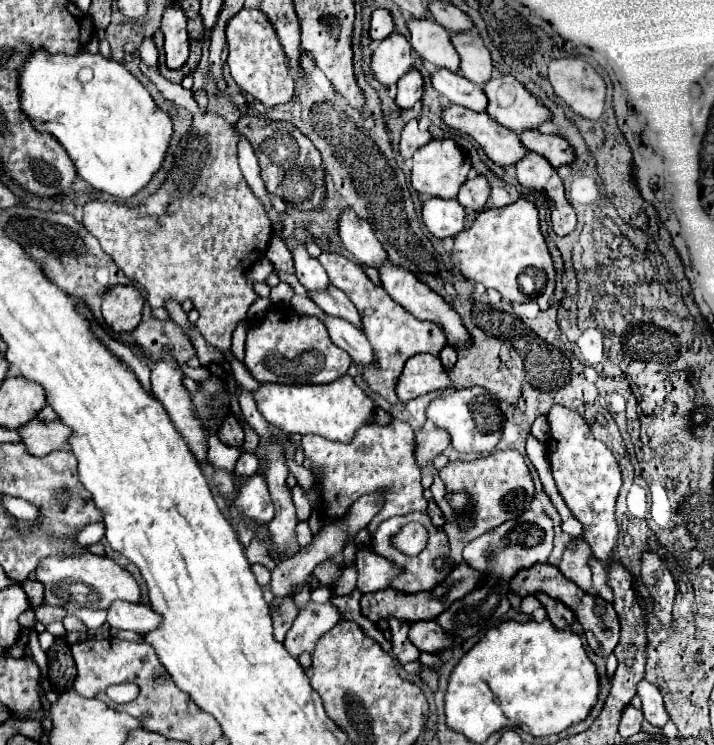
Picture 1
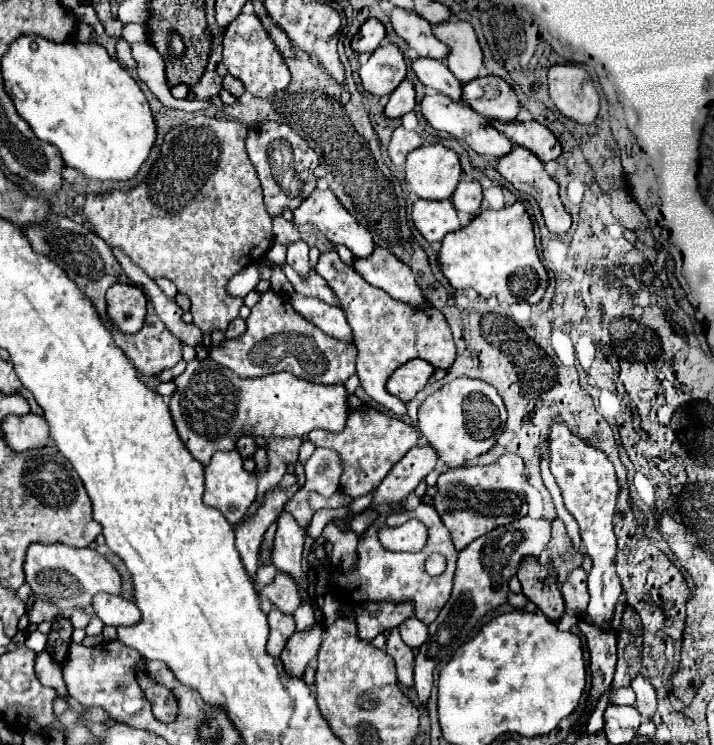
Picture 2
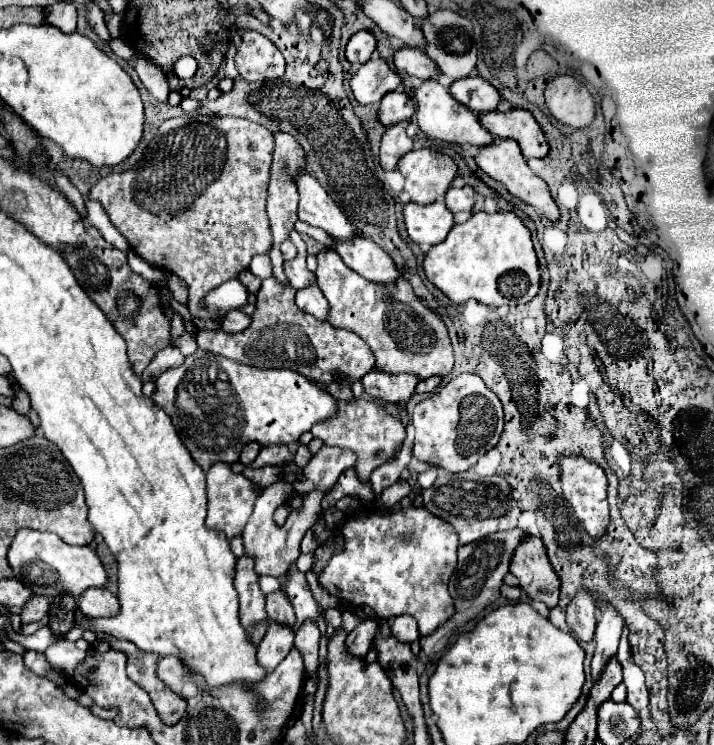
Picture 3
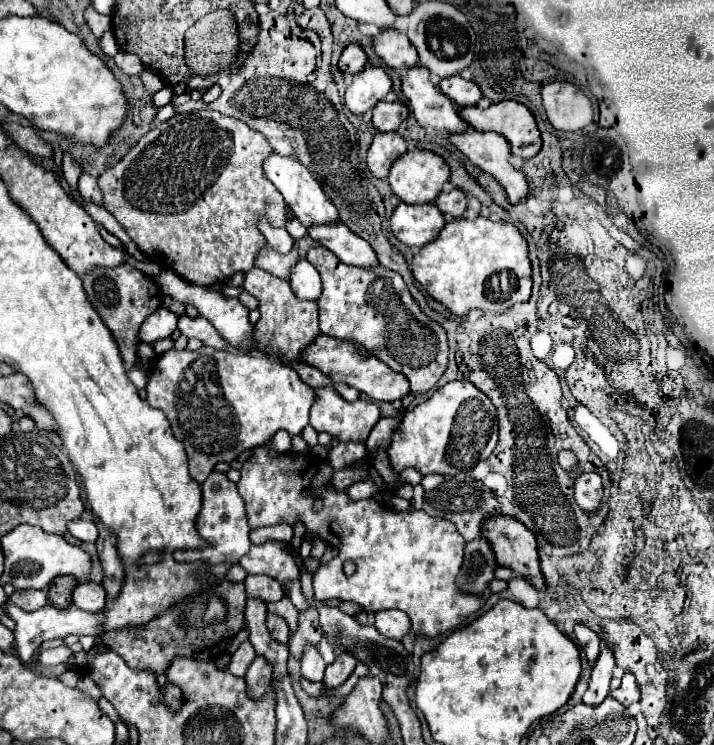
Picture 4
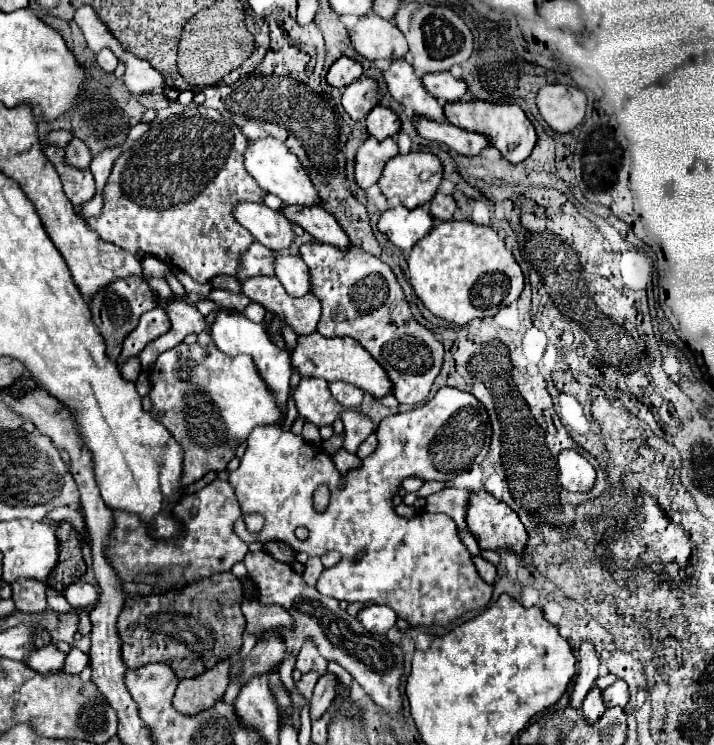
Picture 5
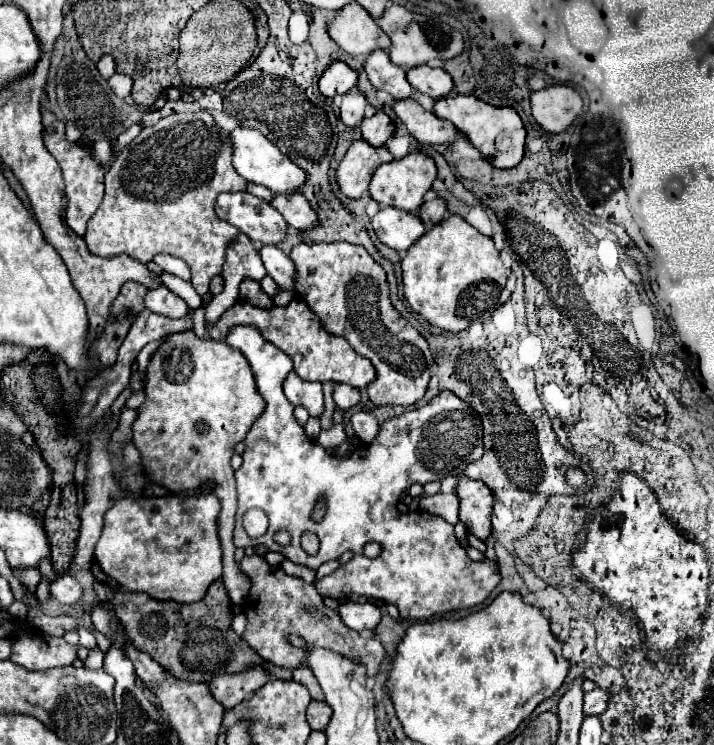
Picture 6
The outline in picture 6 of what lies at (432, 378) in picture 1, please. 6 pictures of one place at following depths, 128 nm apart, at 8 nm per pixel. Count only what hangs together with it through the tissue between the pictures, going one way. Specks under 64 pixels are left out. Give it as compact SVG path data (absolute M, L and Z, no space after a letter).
M294 298L286 308L272 306L270 310L252 306L244 300L238 300L234 306L230 306L220 316L220 320L216 320L214 324L206 322L206 332L212 340L224 340L234 326L258 328L260 334L264 336L264 340L272 342L274 346L278 346L282 352L286 352L292 358L294 372L304 380L310 380L310 382L328 382L330 380L330 382L340 382L340 384L348 384L354 388L366 388L366 384L370 384L376 378L376 372L374 372L370 360L358 356L352 350L352 346L346 342L346 338L328 334L322 326L320 318L300 298Z

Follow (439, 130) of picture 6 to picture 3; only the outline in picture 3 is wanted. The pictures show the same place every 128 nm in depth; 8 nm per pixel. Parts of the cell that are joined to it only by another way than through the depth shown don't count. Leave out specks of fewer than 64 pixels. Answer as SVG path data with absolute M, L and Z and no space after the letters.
M496 138L492 144L480 146L480 150L478 150L478 154L474 156L474 160L476 160L476 164L478 164L490 178L502 182L512 196L516 196L516 198L520 198L522 202L534 206L536 210L542 210L546 218L558 220L560 212L558 212L558 208L556 208L556 204L554 204L552 196L550 196L550 190L548 190L546 182L544 182L542 178L538 178L538 176L528 168L528 164L526 164L526 160L524 160L524 156L522 156L522 152L520 152L520 148L518 148L518 144L516 144L514 140L510 140L510 138Z

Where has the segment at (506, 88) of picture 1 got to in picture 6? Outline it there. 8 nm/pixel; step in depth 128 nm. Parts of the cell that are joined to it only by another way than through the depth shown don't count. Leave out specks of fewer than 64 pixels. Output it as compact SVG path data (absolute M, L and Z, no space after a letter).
M428 64L408 68L406 78L408 78L408 82L414 90L418 90L422 94L428 94L434 100L442 98L446 92L450 92L454 88L450 74L446 74L440 68L432 68Z

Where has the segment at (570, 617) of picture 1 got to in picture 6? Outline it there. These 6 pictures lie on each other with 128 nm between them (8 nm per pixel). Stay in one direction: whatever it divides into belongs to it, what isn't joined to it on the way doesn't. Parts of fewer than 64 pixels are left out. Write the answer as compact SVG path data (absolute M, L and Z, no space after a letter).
M468 476L458 478L456 494L460 500L460 522L480 540L486 540L490 536L490 514L492 514L492 502L494 496L490 488L480 482L472 480Z

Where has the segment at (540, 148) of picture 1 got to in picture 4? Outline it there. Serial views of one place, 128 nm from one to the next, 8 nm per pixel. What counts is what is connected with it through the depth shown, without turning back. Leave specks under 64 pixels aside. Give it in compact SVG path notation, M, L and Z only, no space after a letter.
M504 100L504 102L498 102L498 104L490 104L488 108L480 108L480 106L466 106L466 108L460 108L458 110L460 118L468 122L468 126L472 126L474 130L478 132L498 132L506 138L506 142L510 144L512 148L512 154L514 156L520 156L524 160L536 156L542 148L542 138L540 138L540 132L536 128L536 120L534 116L530 114L530 110L520 104L520 102L514 102L514 100Z

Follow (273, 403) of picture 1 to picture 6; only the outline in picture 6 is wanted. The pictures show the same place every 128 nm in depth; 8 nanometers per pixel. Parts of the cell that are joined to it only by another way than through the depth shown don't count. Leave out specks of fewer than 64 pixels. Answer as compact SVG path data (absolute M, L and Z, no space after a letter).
M184 330L178 334L170 334L168 340L160 344L160 348L152 354L150 364L146 368L146 400L136 410L138 418L132 424L134 430L134 446L142 454L142 464L148 472L148 478L154 484L160 484L168 488L170 492L182 492L182 490L200 490L204 484L214 482L212 494L218 496L222 510L218 514L218 528L220 528L220 542L222 542L222 582L228 590L230 602L236 606L242 606L248 598L250 580L240 570L236 558L234 558L234 514L236 514L236 482L234 482L234 470L230 466L230 458L234 454L234 444L242 442L254 424L254 420L264 410L264 398L260 398L254 374L250 370L248 360L244 354L226 342L216 342L210 338L198 338L192 330Z

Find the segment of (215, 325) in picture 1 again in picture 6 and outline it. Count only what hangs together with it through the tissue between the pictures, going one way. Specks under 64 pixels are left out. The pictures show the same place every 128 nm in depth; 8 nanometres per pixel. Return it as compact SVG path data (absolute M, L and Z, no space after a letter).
M206 110L194 114L170 114L154 126L142 128L134 142L114 158L104 178L104 200L98 206L96 214L88 220L88 232L84 236L90 252L98 256L126 254L144 264L160 252L182 258L192 270L192 286L198 294L204 296L208 292L212 276L220 274L222 270L226 246L240 234L238 228L232 228L214 212L214 202L220 192L236 192L246 188L244 178L238 176L232 168L230 150L228 132L220 130L214 122L214 116Z

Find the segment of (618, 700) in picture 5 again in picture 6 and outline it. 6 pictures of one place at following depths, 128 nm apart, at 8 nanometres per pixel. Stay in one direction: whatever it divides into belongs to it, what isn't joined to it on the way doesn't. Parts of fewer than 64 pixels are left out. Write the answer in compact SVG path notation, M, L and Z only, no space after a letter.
M596 688L584 694L584 716L600 716L606 710L608 692Z

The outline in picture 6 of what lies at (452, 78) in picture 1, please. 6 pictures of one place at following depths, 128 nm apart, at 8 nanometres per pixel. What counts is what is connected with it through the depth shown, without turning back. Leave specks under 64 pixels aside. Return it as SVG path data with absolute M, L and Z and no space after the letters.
M356 2L336 10L336 18L328 24L328 34L344 52L354 56L366 56L376 48L388 48L388 36L380 32L376 20Z

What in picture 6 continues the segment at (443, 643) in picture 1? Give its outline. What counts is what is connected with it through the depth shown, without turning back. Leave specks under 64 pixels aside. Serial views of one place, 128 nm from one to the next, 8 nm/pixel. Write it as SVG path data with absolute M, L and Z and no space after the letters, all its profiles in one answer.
M340 602L338 614L348 628L354 628L358 632L374 630L382 616L380 608L370 602Z

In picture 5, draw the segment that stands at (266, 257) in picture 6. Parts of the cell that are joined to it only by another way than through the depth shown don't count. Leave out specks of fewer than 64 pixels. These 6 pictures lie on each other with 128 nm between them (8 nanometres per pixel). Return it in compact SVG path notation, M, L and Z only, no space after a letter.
M278 252L274 258L274 276L280 280L280 284L290 296L300 298L308 294L308 284L310 284L308 268L302 260L298 260L298 256Z

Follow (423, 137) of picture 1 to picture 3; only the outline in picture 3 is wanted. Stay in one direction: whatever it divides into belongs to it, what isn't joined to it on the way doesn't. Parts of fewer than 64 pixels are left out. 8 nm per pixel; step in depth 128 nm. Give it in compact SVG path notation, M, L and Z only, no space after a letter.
M402 124L388 128L380 140L380 166L382 170L396 170L398 160L412 150L412 138L408 138Z

